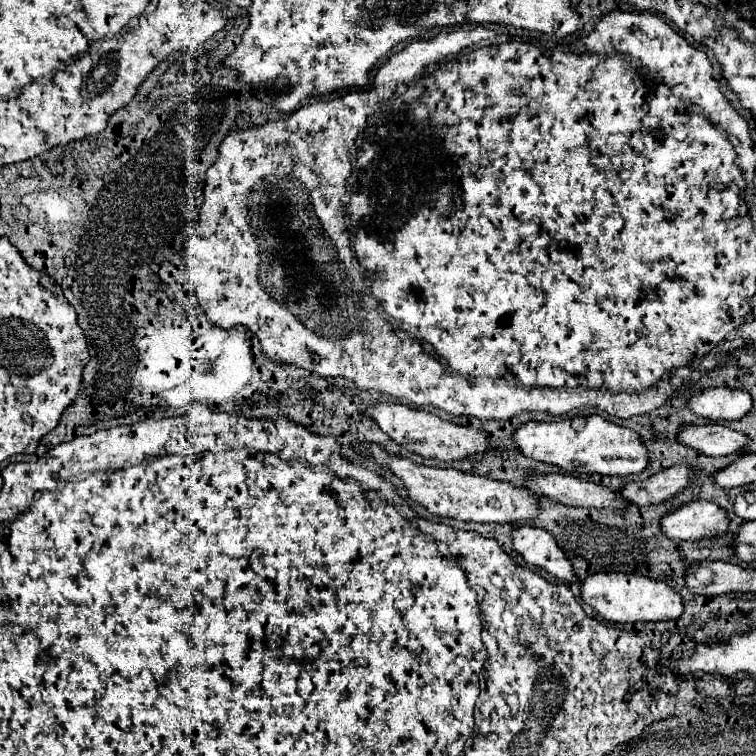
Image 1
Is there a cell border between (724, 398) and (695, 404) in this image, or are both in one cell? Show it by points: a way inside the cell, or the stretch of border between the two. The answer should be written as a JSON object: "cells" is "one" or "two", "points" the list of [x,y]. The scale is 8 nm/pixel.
{"cells":"one","points":[[710,401]]}

